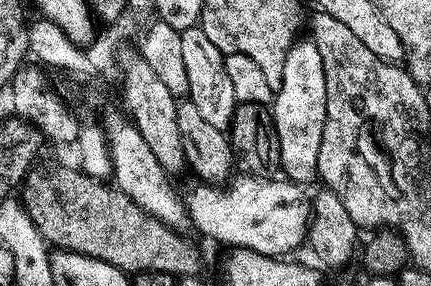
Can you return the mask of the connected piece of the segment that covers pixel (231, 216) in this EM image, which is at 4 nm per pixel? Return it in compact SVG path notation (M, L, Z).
M252 174L238 176L227 186L200 182L197 188L189 190L186 207L191 227L220 244L228 244L229 249L245 248L273 258L292 254L288 252L303 245L308 235L312 215L309 193L304 193L301 185L287 178L260 180L264 178Z

